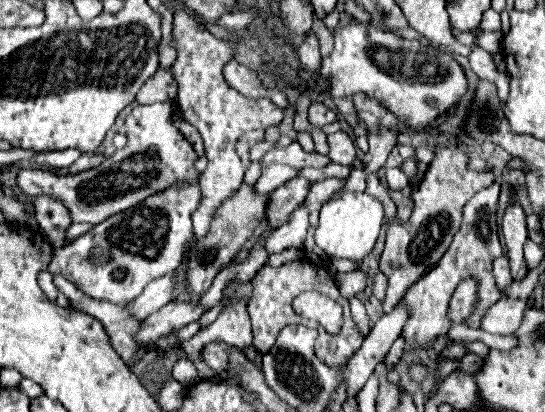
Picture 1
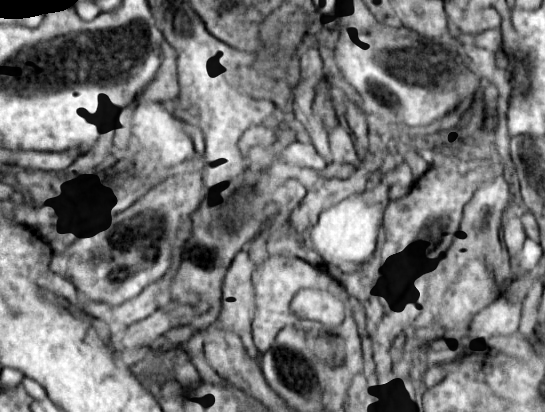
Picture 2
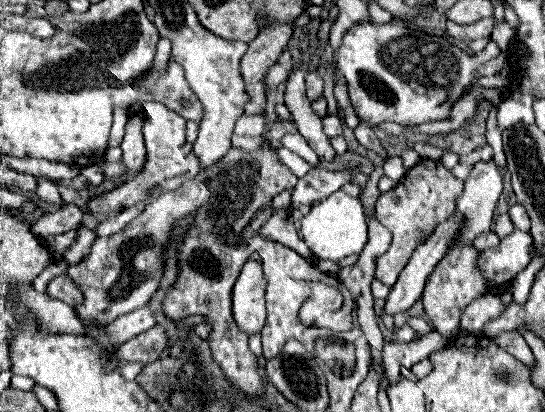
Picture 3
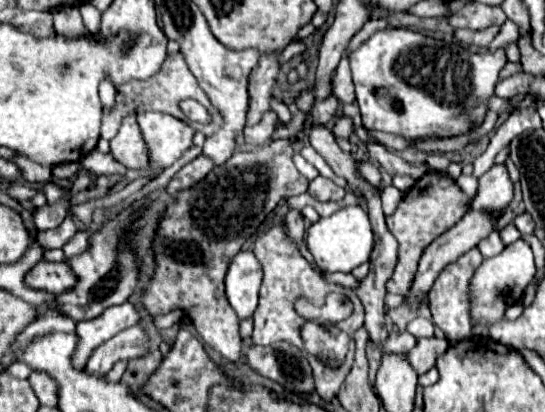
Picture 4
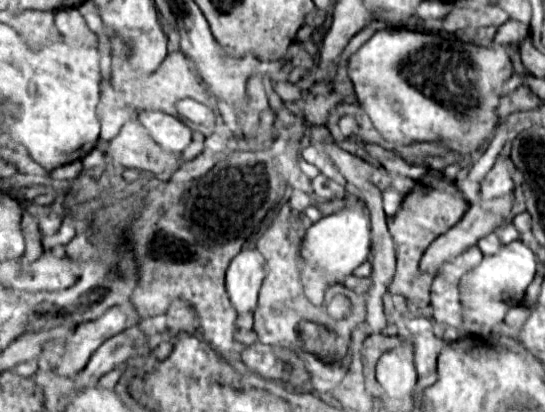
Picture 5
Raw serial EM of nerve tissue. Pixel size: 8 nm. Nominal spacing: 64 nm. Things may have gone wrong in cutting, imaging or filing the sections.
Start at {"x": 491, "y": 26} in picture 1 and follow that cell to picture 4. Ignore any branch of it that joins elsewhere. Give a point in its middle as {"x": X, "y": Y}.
{"x": 477, "y": 16}

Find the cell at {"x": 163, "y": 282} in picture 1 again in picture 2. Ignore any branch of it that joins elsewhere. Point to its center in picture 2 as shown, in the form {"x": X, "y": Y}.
{"x": 140, "y": 308}

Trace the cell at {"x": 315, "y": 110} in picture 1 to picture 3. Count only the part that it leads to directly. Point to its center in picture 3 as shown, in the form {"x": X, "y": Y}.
{"x": 314, "y": 81}

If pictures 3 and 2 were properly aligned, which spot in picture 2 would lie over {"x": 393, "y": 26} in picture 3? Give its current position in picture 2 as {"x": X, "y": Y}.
{"x": 402, "y": 35}

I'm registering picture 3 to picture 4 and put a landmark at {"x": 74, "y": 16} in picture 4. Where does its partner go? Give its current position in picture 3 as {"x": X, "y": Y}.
{"x": 65, "y": 7}

